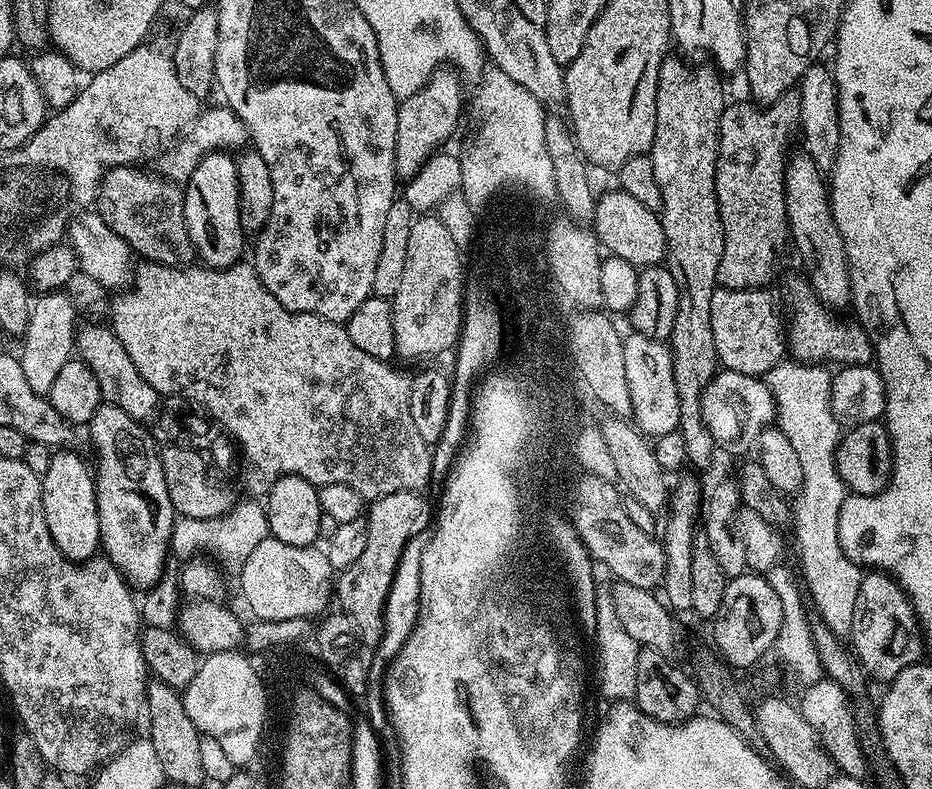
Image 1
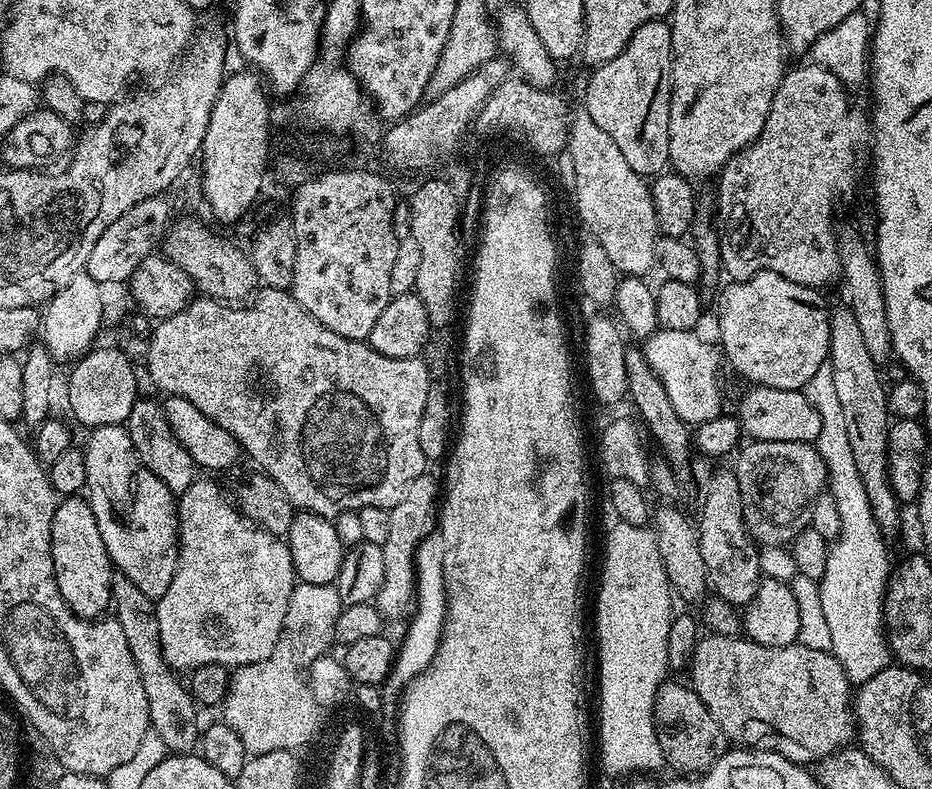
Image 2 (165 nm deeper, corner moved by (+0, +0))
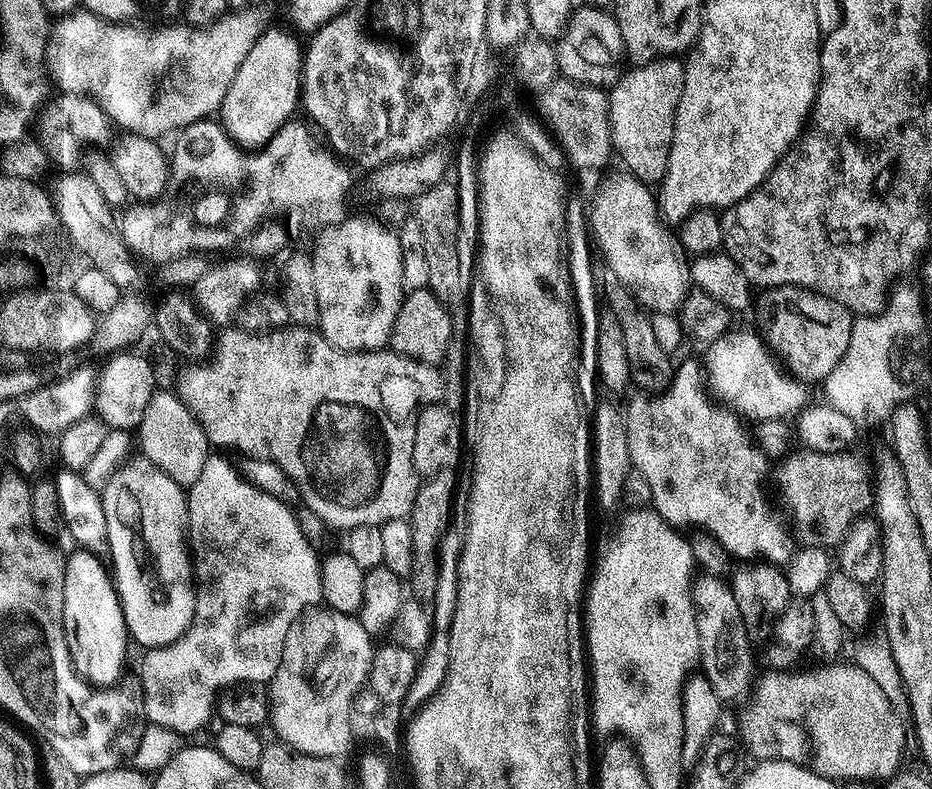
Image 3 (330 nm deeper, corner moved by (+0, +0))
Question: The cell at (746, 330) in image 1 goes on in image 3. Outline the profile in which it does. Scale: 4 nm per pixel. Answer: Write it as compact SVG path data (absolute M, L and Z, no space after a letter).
M793 284L769 288L761 296L764 297L761 300L759 297L758 308L760 304L767 343L779 354L793 376L808 382L823 381L838 365L849 345L853 313L822 294L809 288L795 288Z

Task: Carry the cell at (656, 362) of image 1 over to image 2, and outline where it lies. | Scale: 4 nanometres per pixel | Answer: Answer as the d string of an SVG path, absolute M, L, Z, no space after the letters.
M660 328L642 344L646 362L650 362L654 374L658 374L666 390L666 398L670 398L678 418L682 418L689 426L712 420L722 412L720 408L721 349L713 341L712 345L710 341L696 335L695 331Z

